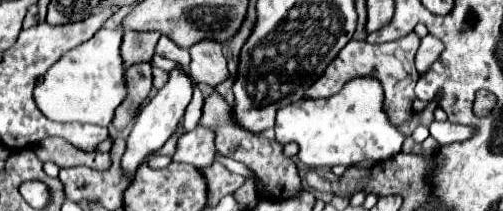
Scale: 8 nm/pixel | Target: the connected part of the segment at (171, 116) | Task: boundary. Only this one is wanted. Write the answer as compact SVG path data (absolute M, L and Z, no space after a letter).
M173 70L169 72L169 82L155 94L155 98L151 98L149 104L145 104L131 128L131 134L127 136L127 148L125 148L125 154L121 158L121 170L123 170L123 176L133 182L135 176L137 176L137 170L139 166L153 154L157 152L165 142L167 138L175 132L179 120L183 118L185 114L185 108L189 106L191 102L191 84L193 80L187 76L187 72L183 70Z

